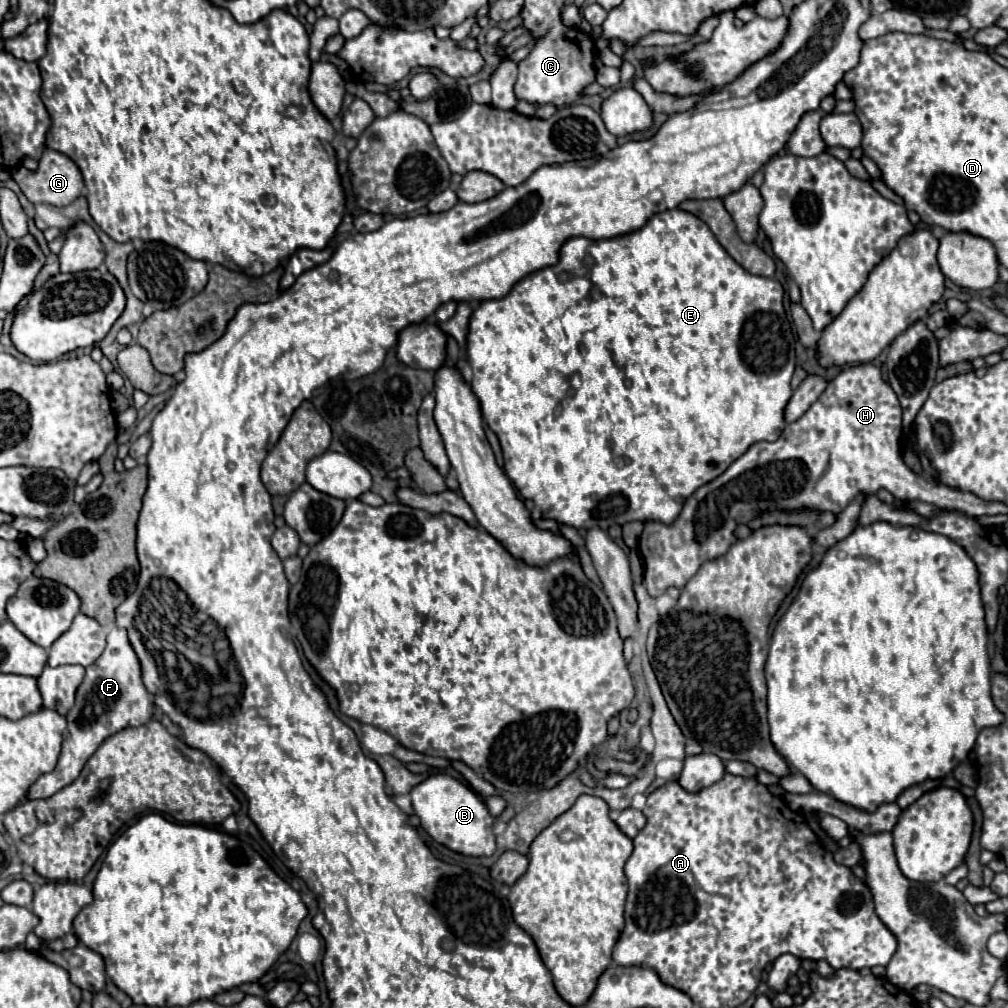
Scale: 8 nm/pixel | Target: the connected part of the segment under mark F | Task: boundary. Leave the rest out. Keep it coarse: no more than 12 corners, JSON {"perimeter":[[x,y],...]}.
{"perimeter":[[126,629],[76,691],[54,771],[26,799],[70,785],[98,745],[154,717]]}

